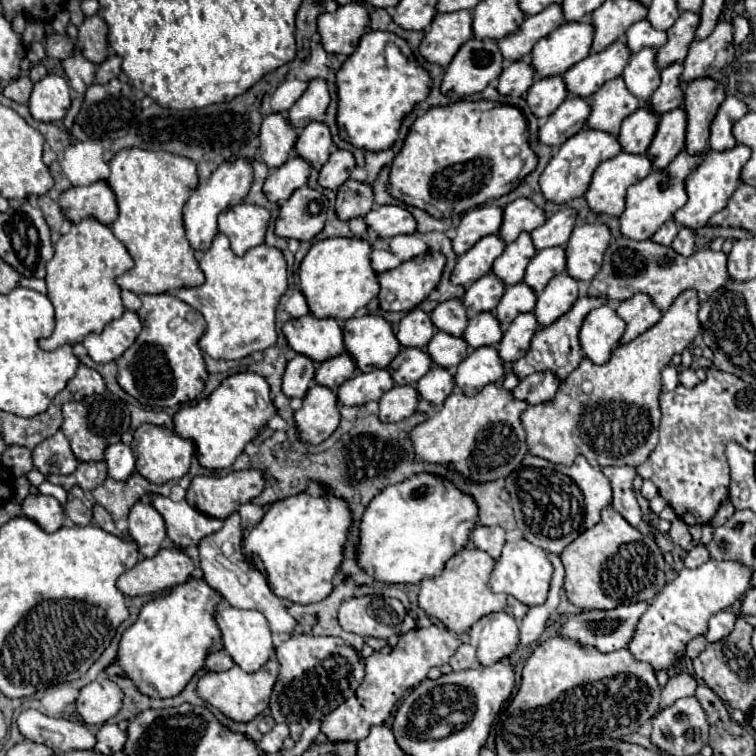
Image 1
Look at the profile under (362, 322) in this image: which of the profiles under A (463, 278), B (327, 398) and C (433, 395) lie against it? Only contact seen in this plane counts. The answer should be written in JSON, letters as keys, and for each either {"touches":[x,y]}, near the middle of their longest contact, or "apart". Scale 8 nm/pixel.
{"A":"apart","B":"apart","C":"apart"}

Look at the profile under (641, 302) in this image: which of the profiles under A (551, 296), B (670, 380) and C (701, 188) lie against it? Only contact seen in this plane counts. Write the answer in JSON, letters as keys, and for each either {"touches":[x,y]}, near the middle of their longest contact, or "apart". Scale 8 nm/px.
{"A":"apart","B":"apart","C":"apart"}

